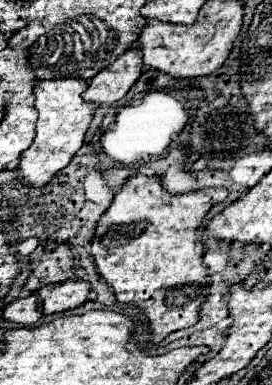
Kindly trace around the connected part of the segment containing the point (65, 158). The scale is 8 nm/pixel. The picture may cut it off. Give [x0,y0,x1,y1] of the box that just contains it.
[18,79,96,187]

